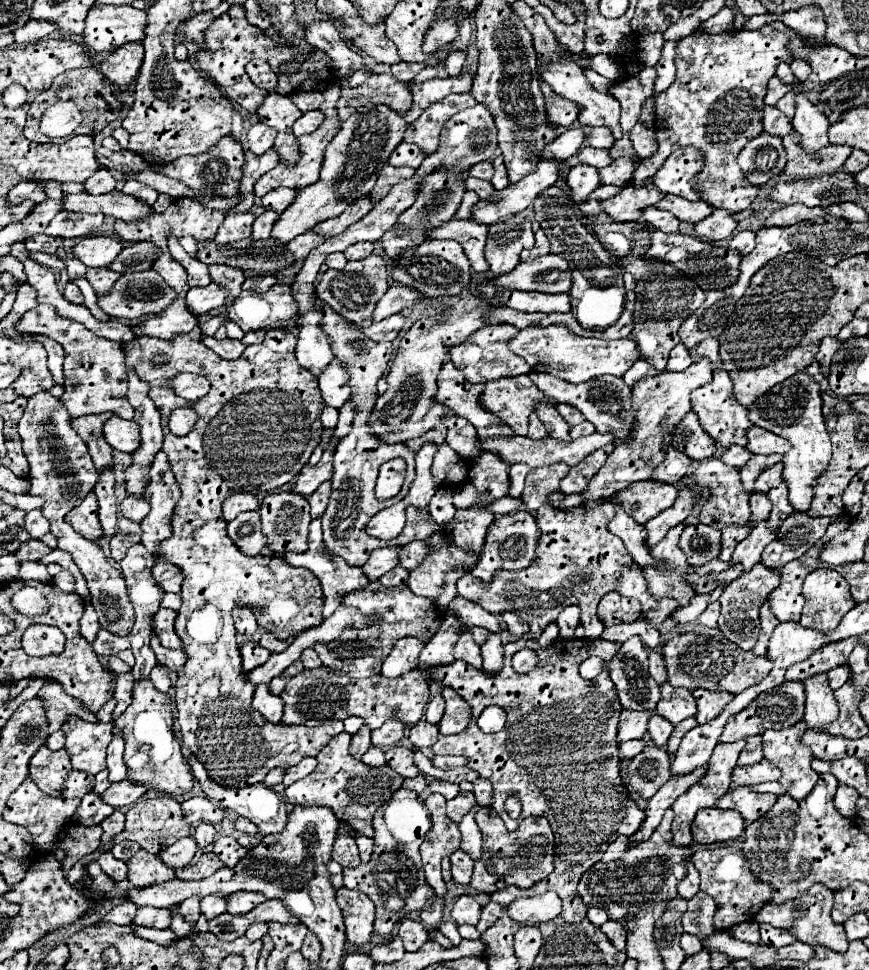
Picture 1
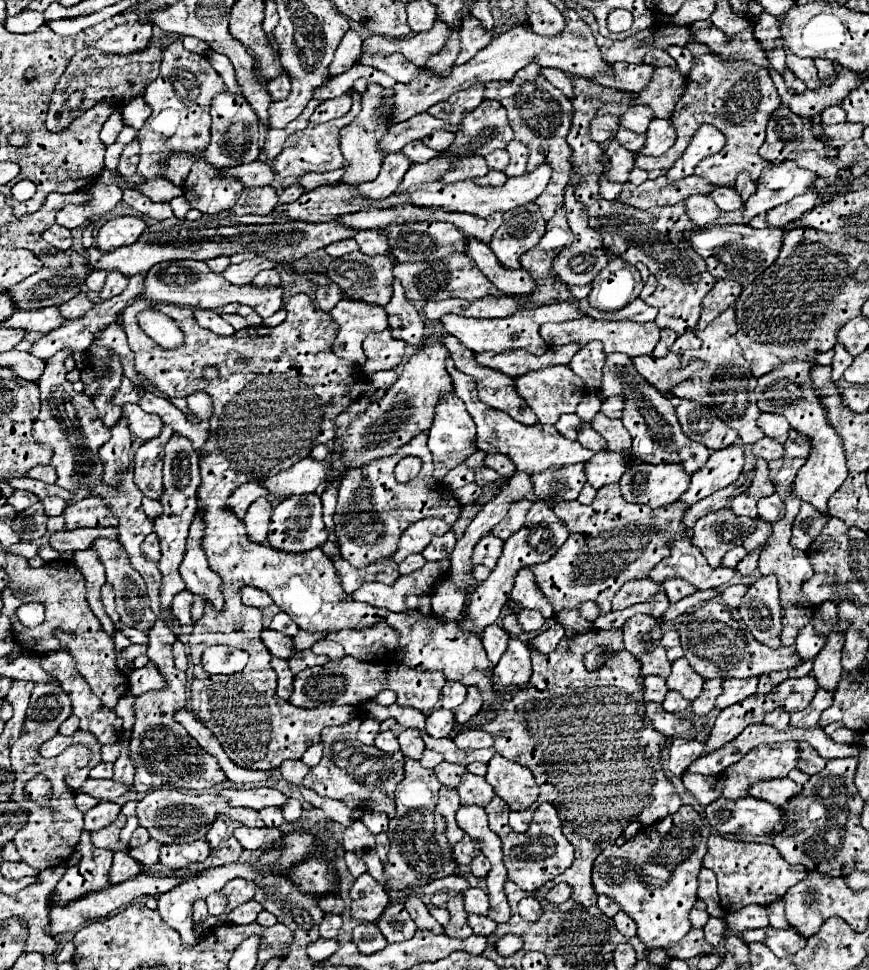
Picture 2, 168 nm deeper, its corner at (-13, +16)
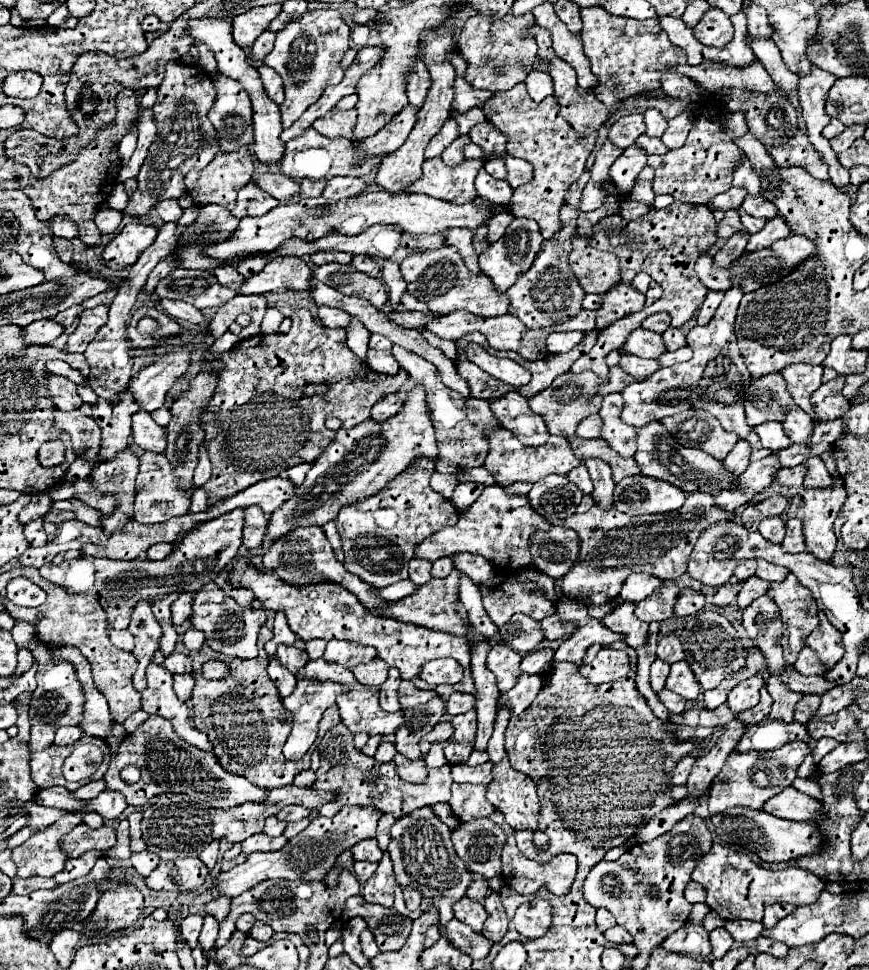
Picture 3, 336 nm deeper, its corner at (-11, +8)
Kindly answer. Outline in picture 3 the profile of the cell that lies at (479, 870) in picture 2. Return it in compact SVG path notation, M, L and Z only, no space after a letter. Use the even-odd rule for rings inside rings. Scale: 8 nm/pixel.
M477 878L471 882L471 886L467 888L467 896L473 898L473 900L481 900L489 894L489 886L487 886L487 880L485 878Z

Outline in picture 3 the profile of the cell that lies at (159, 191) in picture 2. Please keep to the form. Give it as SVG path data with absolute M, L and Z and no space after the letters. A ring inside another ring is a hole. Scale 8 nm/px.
M161 200L161 204L155 204L155 210L163 222L177 222L183 214L177 200Z

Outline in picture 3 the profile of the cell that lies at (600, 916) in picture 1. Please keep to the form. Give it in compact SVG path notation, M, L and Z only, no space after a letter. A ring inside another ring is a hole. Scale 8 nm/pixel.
M597 910L597 926L599 926L601 932L605 932L607 928L611 928L611 926L615 926L615 924L617 924L617 922L613 920L613 916L611 916L609 910Z

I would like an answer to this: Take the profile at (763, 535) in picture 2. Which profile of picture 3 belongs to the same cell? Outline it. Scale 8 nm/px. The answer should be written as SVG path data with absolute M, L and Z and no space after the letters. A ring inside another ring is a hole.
M757 560L757 572L755 572L755 576L761 578L761 580L781 582L781 580L785 580L787 572L789 572L787 568L781 568L781 566L771 564L771 562L767 562L767 560Z

